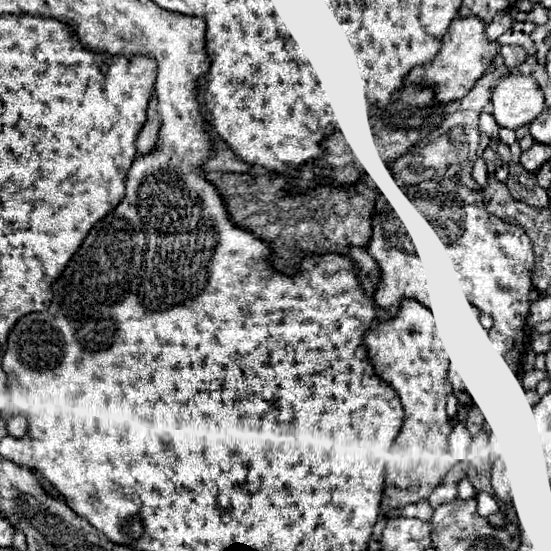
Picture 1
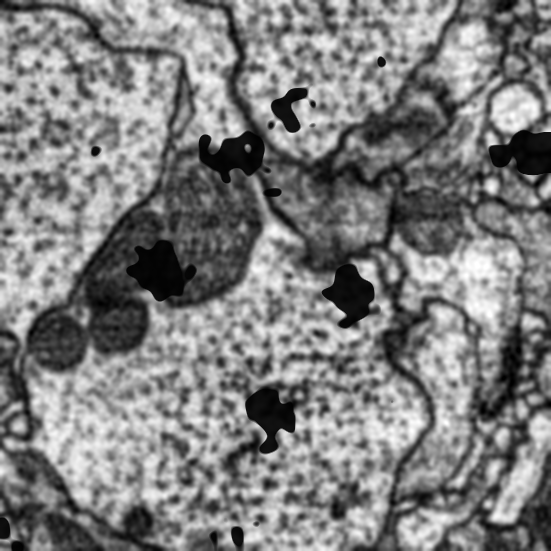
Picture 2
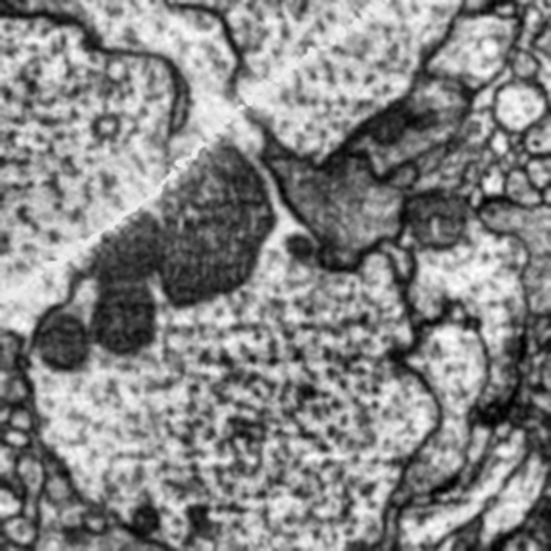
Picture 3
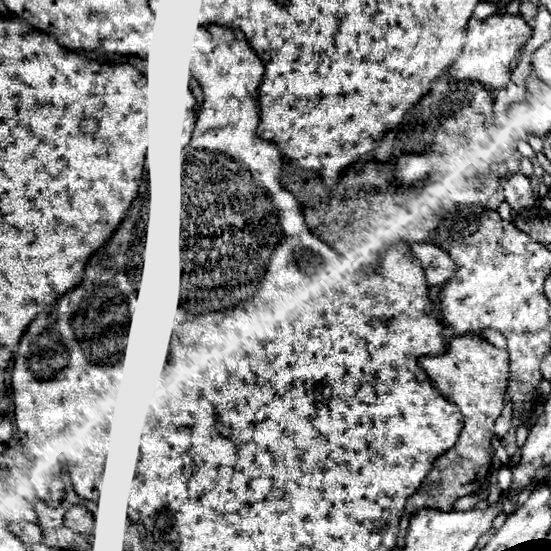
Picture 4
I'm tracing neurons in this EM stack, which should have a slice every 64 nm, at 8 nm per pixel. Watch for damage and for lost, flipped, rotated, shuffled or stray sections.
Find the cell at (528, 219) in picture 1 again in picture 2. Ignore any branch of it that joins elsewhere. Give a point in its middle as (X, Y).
(550, 286)

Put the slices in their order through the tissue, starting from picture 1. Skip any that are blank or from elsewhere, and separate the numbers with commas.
1, 2, 3, 4

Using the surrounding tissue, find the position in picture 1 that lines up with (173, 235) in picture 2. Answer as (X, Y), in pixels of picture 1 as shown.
(140, 246)

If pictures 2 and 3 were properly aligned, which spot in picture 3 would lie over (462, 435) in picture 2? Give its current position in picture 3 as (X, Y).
(466, 431)

